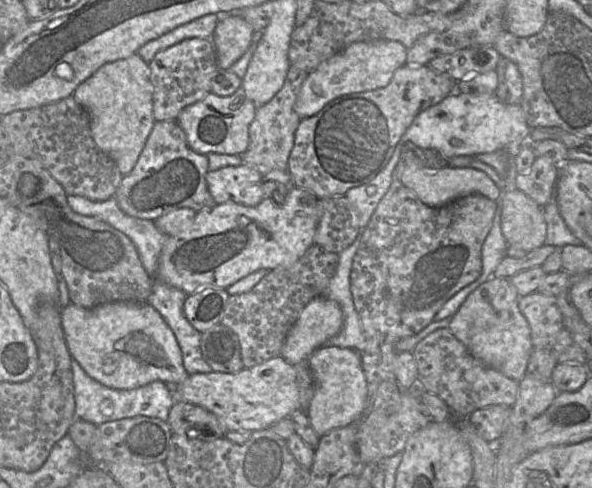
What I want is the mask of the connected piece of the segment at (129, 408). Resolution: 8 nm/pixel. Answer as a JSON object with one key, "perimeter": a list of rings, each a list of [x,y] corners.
{"perimeter":[[[72,359],[70,365],[73,374],[76,418],[96,425],[134,416],[157,417],[167,421],[175,398],[164,382],[153,381],[135,389],[116,390],[106,387],[89,377],[74,359]]]}

